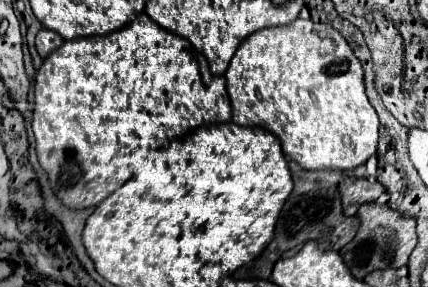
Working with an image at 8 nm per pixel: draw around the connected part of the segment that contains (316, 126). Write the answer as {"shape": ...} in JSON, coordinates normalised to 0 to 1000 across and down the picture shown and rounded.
{"shape":[[[692,63],[678,84],[584,118],[537,209],[528,293],[542,355],[542,425],[631,453],[654,481],[664,537],[715,592],[818,592],[850,571],[879,530],[888,425],[855,334],[846,223],[804,125],[771,84]]]}

